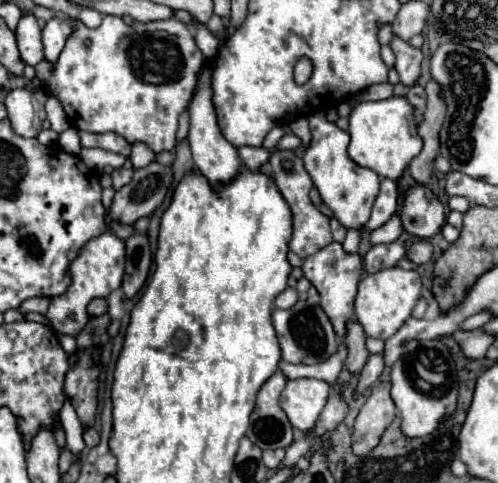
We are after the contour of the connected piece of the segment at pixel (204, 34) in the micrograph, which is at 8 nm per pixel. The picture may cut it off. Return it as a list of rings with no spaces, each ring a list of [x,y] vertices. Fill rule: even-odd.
[[[199,23],[196,24],[195,42],[206,58],[214,58],[218,52],[218,46],[220,46],[218,38],[214,38],[212,32],[205,25]]]

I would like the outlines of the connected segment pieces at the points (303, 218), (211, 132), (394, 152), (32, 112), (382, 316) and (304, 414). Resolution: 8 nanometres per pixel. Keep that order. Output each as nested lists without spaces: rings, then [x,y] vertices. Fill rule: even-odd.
[[[276,150],[272,152],[270,156],[270,170],[274,174],[274,180],[276,180],[276,186],[280,190],[280,194],[284,196],[284,200],[288,202],[292,214],[294,214],[294,232],[292,232],[292,240],[290,240],[290,250],[294,254],[298,254],[302,260],[306,260],[308,256],[312,256],[314,252],[318,252],[320,248],[324,248],[326,244],[332,242],[332,234],[330,234],[330,222],[328,218],[310,202],[308,198],[308,192],[312,188],[312,180],[308,176],[308,172],[304,170],[302,166],[302,160],[294,156],[294,152],[290,150]],[[284,160],[290,160],[292,162],[292,168],[290,170],[284,170],[282,168],[282,162]]]
[[[204,66],[200,70],[196,92],[194,92],[194,98],[190,102],[188,142],[190,142],[190,148],[192,148],[196,170],[200,174],[204,174],[212,184],[226,184],[226,182],[230,182],[236,176],[236,172],[240,170],[240,166],[242,166],[242,162],[238,160],[236,148],[222,136],[222,132],[218,128],[216,110],[214,110],[214,104],[212,104],[212,70],[208,66]]]
[[[392,96],[386,100],[360,102],[350,114],[350,146],[348,156],[364,168],[374,170],[382,178],[400,178],[408,162],[420,154],[422,138],[418,134],[416,112],[406,96]]]
[[[24,88],[12,90],[4,100],[12,130],[24,138],[38,136],[38,132],[42,130],[42,122],[46,118],[44,102],[46,92],[42,88],[34,92]]]
[[[394,266],[388,270],[380,270],[376,274],[368,274],[358,284],[358,294],[354,300],[356,322],[362,324],[366,336],[388,340],[392,334],[400,330],[400,326],[412,314],[412,308],[416,306],[418,298],[420,298],[420,276],[414,270]]]
[[[312,378],[288,380],[280,396],[280,408],[288,414],[288,420],[298,430],[314,428],[330,396],[330,384]]]

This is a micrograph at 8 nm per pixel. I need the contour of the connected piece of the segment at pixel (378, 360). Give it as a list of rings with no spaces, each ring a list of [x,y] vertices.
[[[372,354],[364,366],[364,370],[360,372],[360,378],[358,378],[358,386],[354,390],[354,398],[360,398],[364,396],[364,392],[378,380],[380,372],[384,368],[384,360],[380,354]]]

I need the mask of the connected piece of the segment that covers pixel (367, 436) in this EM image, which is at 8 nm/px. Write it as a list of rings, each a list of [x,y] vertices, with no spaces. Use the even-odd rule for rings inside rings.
[[[376,382],[354,422],[354,434],[352,434],[354,454],[362,456],[370,452],[380,442],[382,432],[390,426],[394,416],[396,406],[390,398],[390,382]]]

